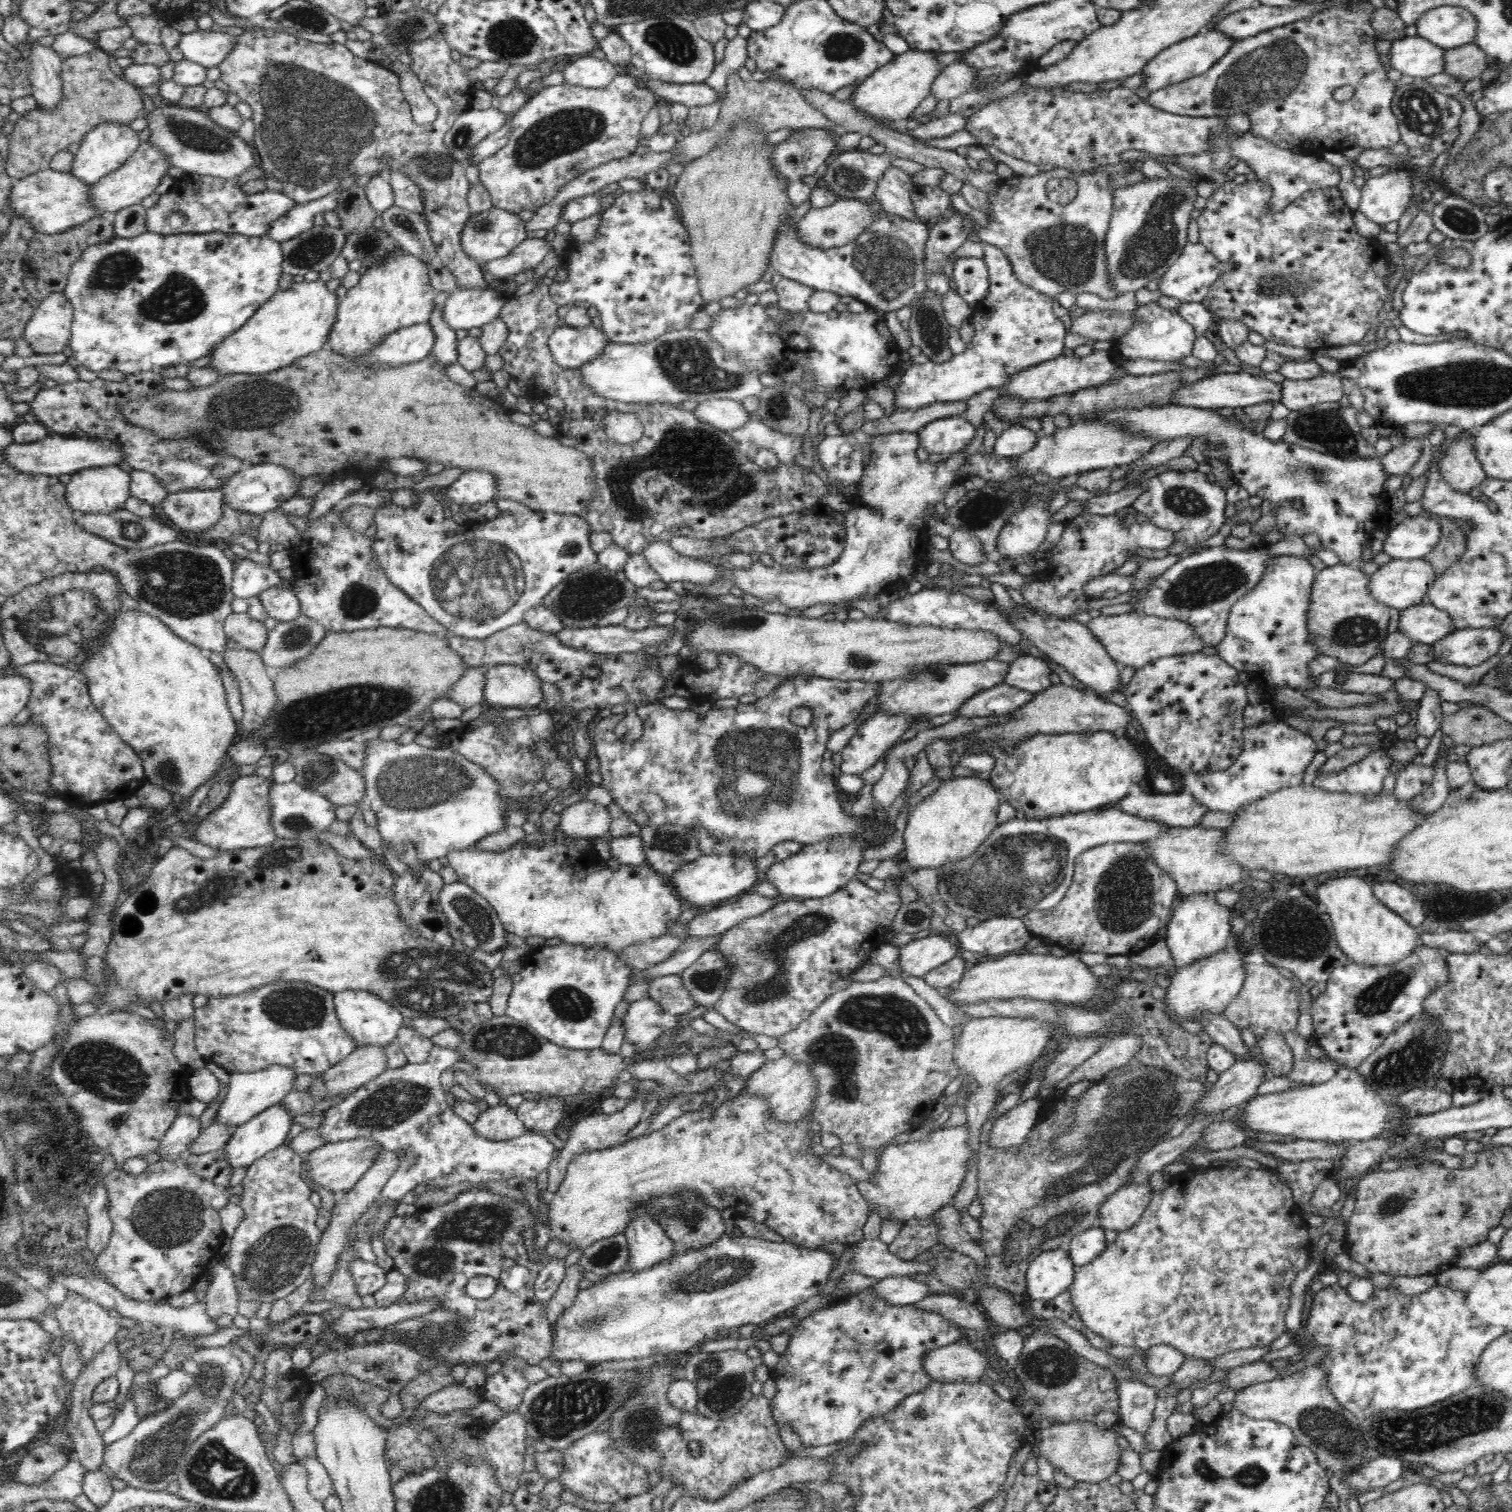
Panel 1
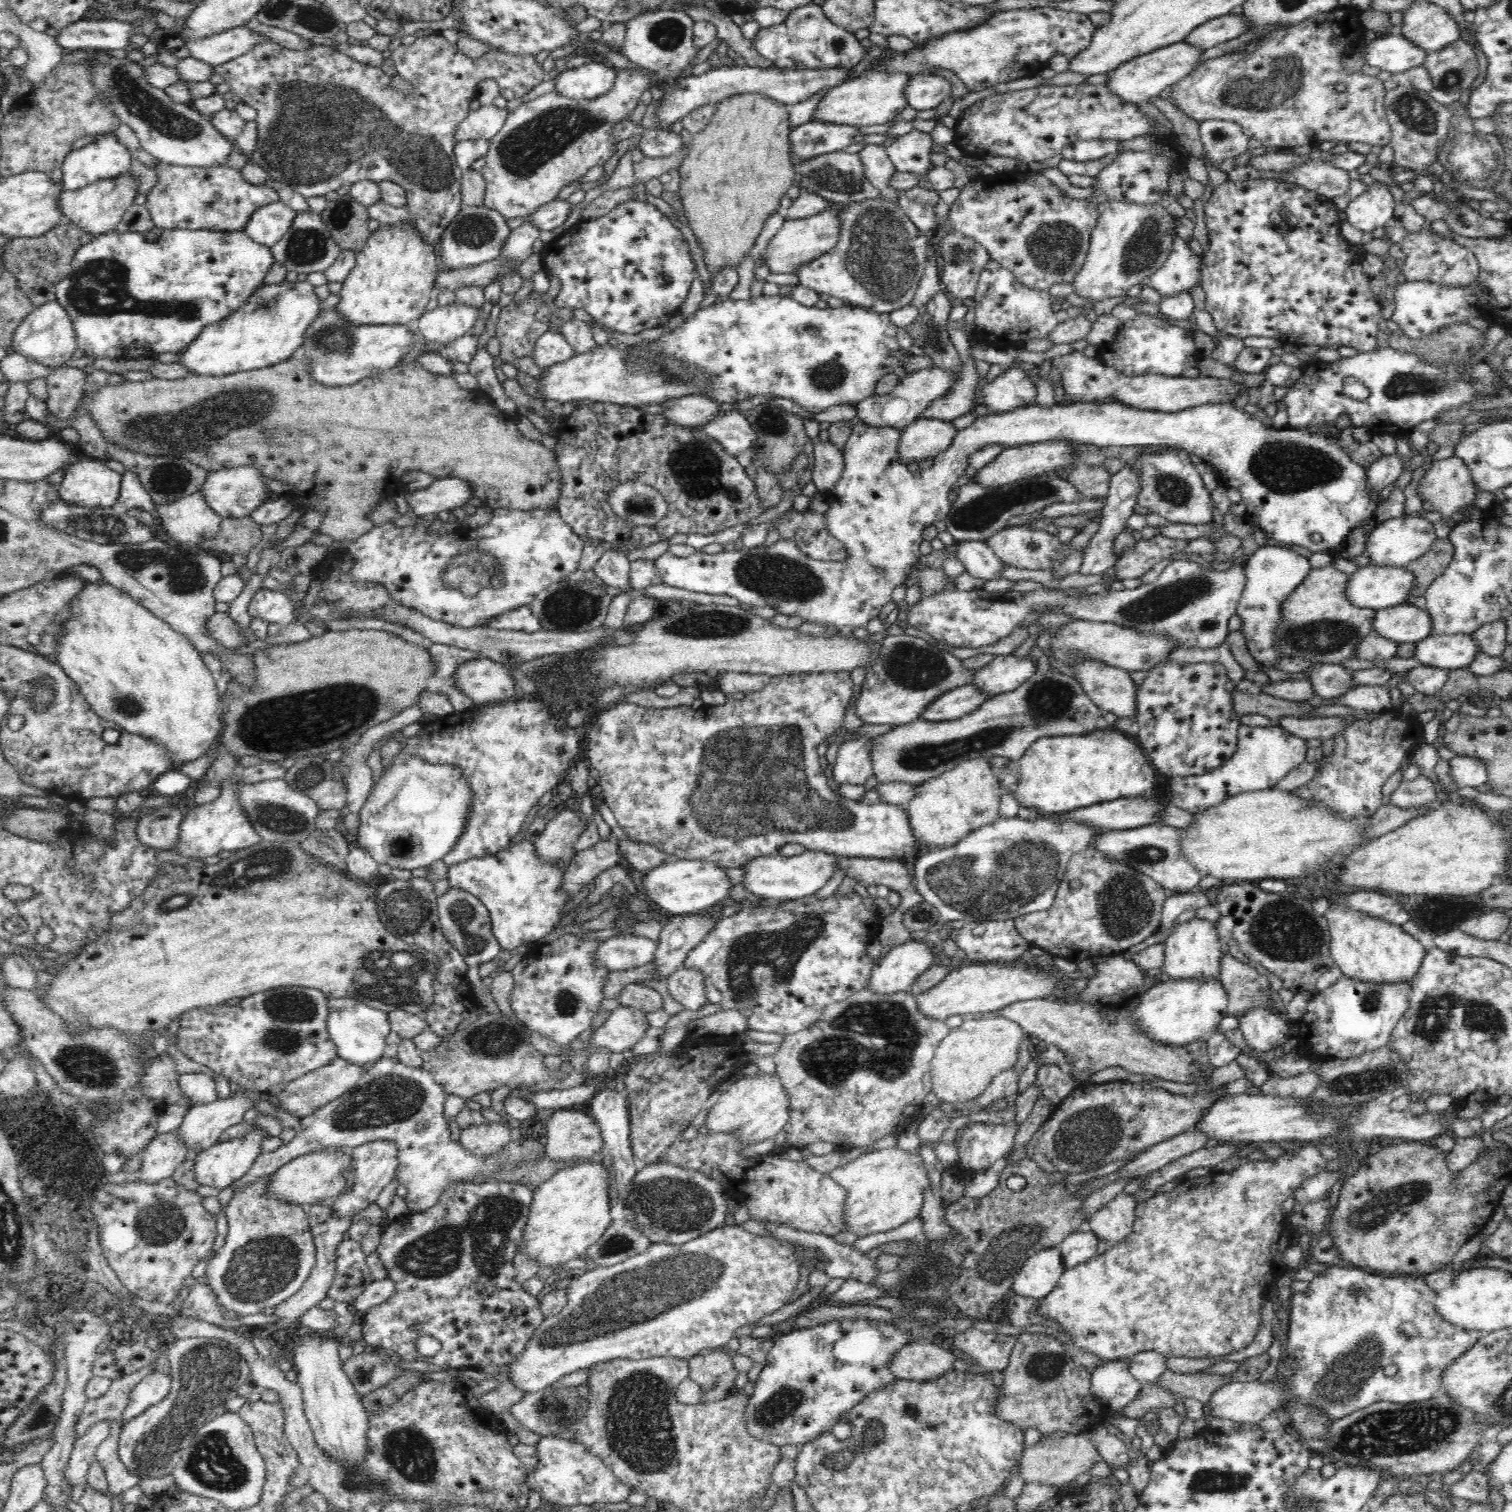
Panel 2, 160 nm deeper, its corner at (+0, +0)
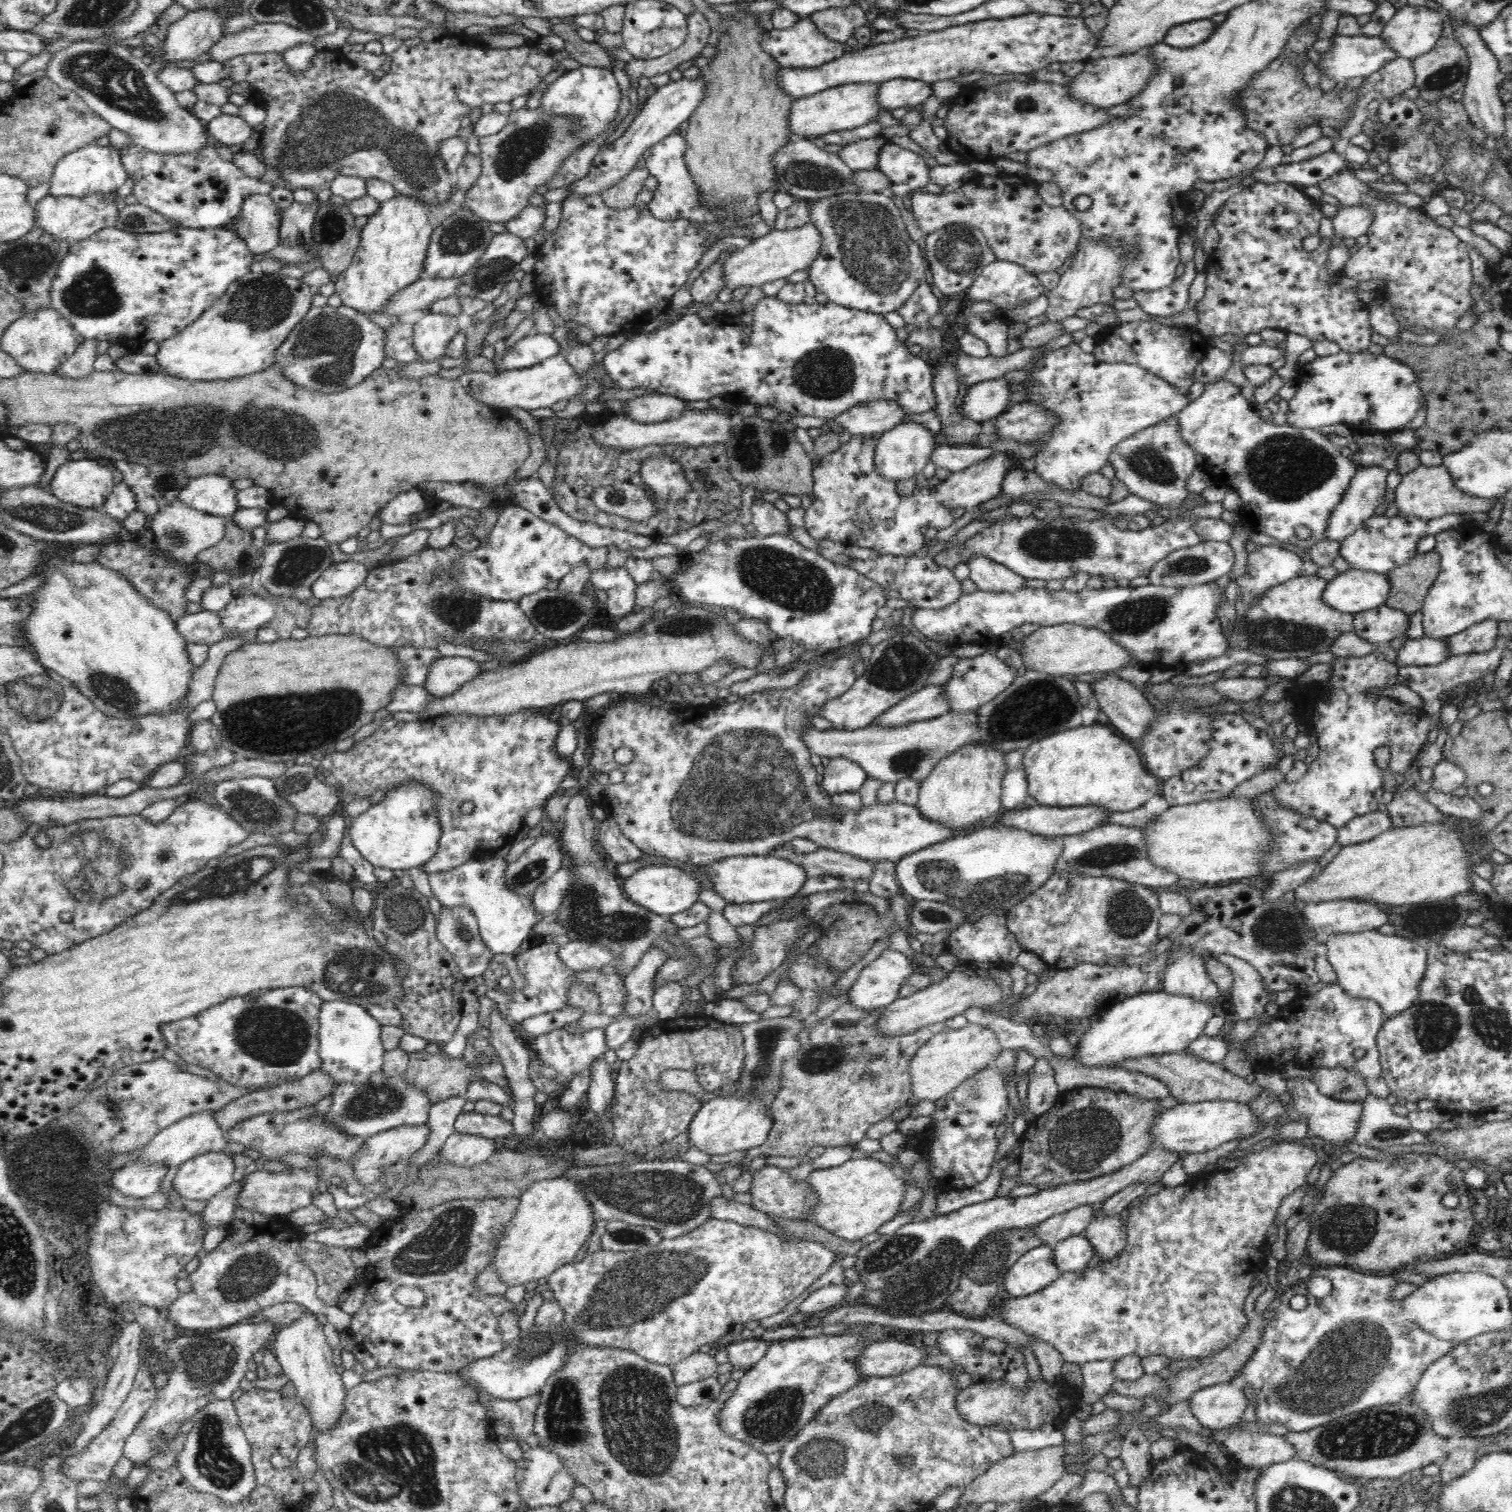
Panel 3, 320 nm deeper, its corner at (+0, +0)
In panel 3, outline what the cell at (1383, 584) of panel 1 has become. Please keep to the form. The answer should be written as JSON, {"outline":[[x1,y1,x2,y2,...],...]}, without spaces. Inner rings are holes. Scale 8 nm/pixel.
{"outline":[[1348,569,1327,581,1323,598,1328,606,1354,614,1381,606,1388,600,1391,584,1385,574]]}

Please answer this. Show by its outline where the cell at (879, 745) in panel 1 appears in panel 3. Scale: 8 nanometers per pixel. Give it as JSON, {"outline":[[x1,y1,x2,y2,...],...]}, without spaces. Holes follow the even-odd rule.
{"outline":[[832,758,822,774,822,788,832,794,856,792,868,777,867,772,849,758]]}

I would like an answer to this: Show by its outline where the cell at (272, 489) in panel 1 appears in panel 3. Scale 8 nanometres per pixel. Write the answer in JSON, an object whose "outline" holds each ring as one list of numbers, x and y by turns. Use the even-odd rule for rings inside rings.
{"outline":[[206,475,188,479,184,488,180,489,177,500,211,515,229,518,239,509,236,502,236,493,240,491,234,488,232,480,221,475]]}

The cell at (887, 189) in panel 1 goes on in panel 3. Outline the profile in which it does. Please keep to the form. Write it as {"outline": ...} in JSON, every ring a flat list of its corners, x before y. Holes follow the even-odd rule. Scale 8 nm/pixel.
{"outline":[[883,136,870,137,845,144,837,155,852,170,872,170,876,168,880,149,888,142]]}

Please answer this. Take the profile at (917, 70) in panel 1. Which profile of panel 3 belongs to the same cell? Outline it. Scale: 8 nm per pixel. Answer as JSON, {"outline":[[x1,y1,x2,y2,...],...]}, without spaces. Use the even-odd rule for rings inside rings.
{"outline":[[852,83,839,87,827,88,810,96,794,99,788,118,790,118,790,137,798,136,806,140,814,140,816,136,824,136,830,132,853,130,874,122,874,116,882,109,876,100,879,83]]}

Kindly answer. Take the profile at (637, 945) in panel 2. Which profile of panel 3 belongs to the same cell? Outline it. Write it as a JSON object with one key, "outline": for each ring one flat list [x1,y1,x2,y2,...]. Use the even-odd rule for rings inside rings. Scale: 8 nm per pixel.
{"outline":[[587,941,562,944,560,959,574,971,601,969,604,965,612,965,618,955,612,955,604,946,594,945]]}

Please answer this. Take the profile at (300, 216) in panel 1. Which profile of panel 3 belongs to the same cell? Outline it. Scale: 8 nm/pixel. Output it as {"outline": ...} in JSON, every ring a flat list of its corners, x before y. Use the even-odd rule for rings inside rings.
{"outline":[[249,194,241,206,241,217,232,224,234,231,253,254,274,250,279,244,282,214,270,195]]}

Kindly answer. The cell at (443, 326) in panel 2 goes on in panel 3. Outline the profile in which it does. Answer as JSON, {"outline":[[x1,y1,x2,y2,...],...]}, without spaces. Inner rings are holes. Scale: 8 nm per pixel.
{"outline":[[427,313,413,328,414,349,424,362,442,360,452,338,460,332,457,316]]}

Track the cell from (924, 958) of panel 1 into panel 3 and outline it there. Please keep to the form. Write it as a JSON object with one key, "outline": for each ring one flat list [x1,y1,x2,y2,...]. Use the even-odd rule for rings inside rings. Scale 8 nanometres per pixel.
{"outline":[[885,950,864,967,849,988,848,1001,856,1008,876,1010,887,1007,897,998,900,987,911,975,915,959,896,950]]}

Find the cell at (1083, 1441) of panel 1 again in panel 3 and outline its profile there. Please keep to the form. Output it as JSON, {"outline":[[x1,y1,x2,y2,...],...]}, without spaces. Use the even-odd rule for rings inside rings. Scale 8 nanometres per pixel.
{"outline":[[1058,1444,1058,1446,1014,1452,1010,1456,1005,1456,1003,1459,993,1462,988,1470,979,1474,968,1484,961,1492,959,1504,978,1507,984,1502,994,1501,1000,1505,1006,1502,1024,1500,1024,1498,1033,1499,1035,1496,1042,1495,1066,1474,1067,1459,1064,1459,1065,1454,1065,1446]]}

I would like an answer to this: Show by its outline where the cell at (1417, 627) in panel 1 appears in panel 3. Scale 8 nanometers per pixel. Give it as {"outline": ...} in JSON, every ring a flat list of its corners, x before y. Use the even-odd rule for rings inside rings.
{"outline":[[1382,604,1353,614,1353,631,1370,644,1387,645,1409,628,1410,616]]}

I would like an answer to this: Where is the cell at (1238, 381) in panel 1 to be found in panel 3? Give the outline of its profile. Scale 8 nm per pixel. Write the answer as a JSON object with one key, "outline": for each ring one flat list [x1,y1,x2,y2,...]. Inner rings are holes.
{"outline":[[1072,342,1065,348,1038,360,1036,368,1025,379,1024,391,1028,393,1027,402,1042,409,1052,411,1059,423,1045,435,1034,439,1031,443,1040,445,1040,450,1034,456,1034,470,1031,472,1040,476,1048,484,1053,484,1062,490,1078,490,1080,480,1086,476,1100,473,1109,462,1112,448,1121,440,1126,440,1132,433,1155,425,1157,422,1176,415,1189,403,1189,394,1178,393,1170,383,1156,377,1154,374,1134,364,1108,364,1098,362,1093,354,1086,354,1079,344]]}

